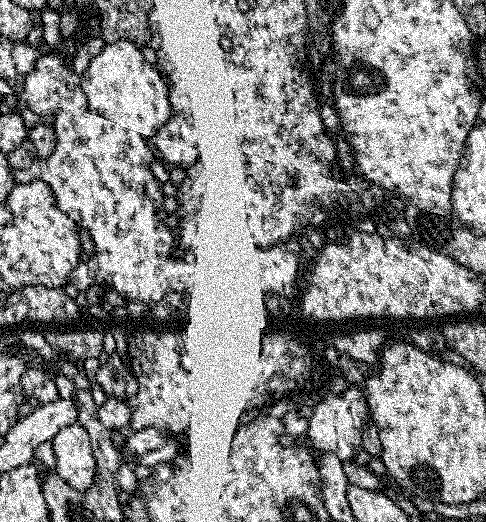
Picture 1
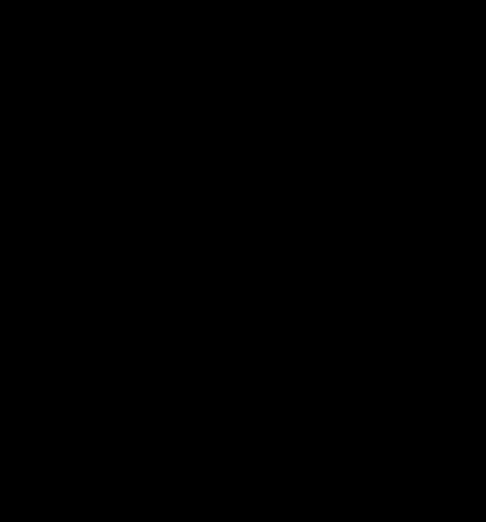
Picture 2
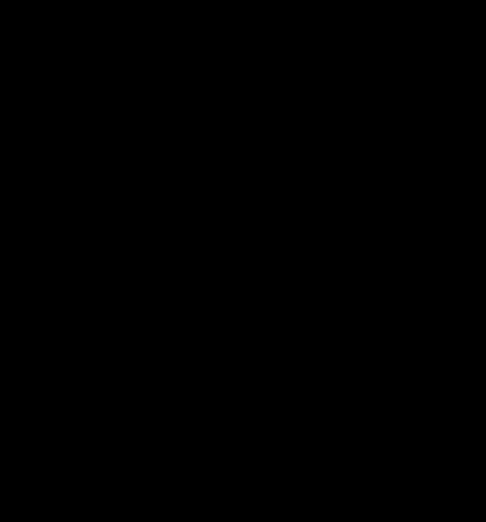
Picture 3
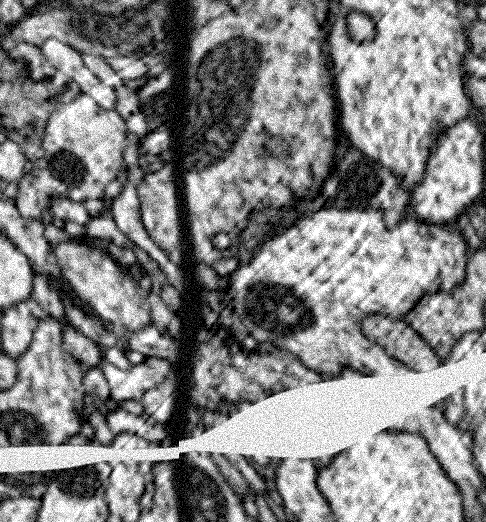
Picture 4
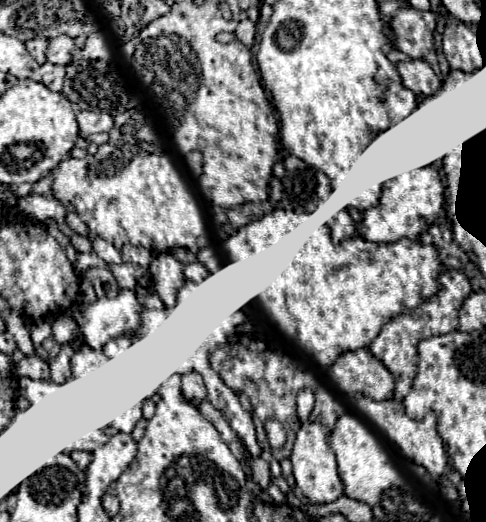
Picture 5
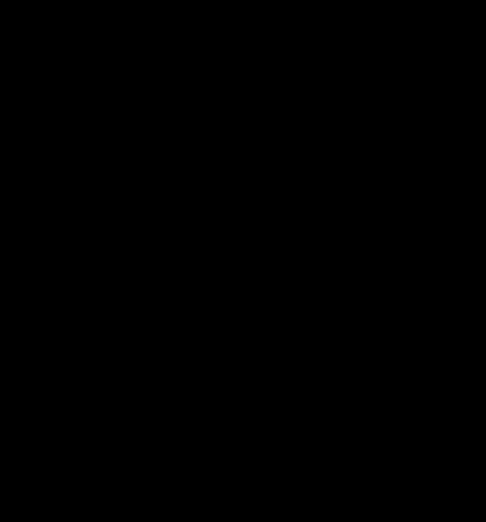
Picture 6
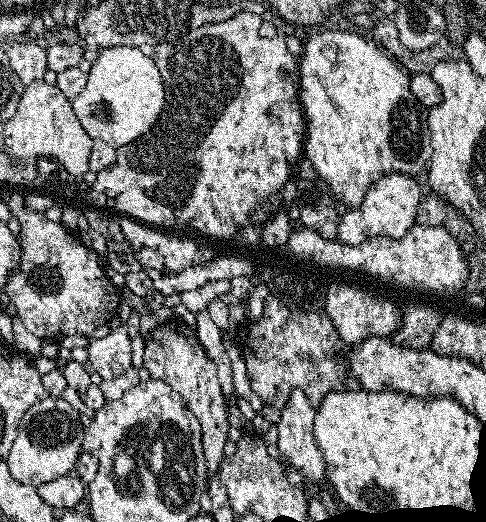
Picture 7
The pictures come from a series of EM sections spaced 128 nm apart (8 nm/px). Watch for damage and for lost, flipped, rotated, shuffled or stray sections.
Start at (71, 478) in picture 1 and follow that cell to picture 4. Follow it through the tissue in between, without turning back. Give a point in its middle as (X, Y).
(132, 465)

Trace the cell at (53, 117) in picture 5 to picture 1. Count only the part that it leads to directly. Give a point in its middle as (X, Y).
(42, 246)

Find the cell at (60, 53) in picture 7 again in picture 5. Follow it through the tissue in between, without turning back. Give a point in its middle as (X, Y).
(37, 47)

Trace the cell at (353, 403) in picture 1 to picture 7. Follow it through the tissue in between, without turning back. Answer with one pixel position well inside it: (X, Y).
(297, 446)

